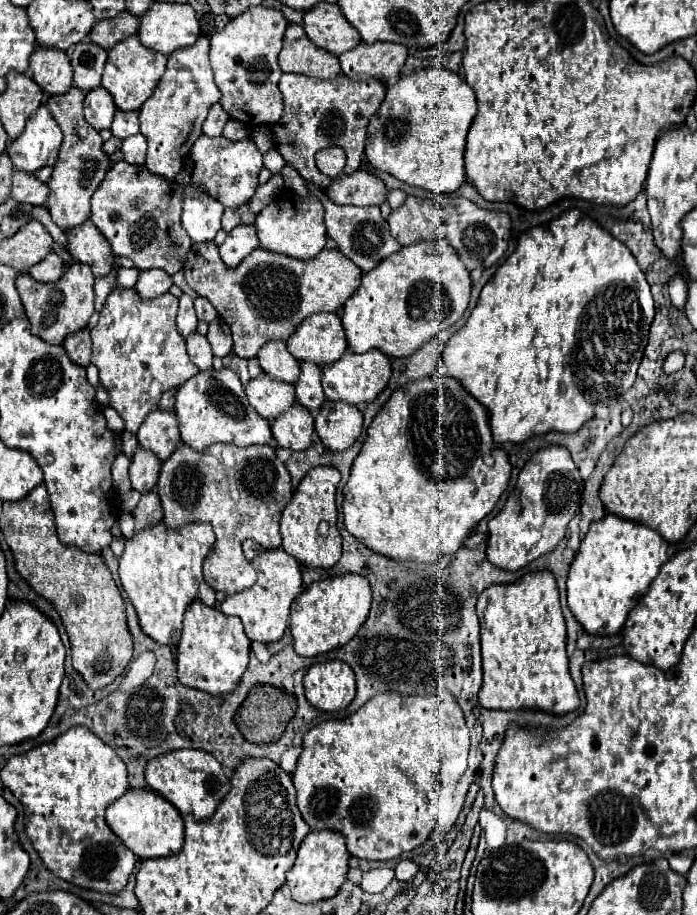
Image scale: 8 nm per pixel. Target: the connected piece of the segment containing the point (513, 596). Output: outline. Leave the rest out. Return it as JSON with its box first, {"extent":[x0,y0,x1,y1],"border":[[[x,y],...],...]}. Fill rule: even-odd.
{"extent":[478,571,580,715],"border":[[[536,571],[524,575],[516,583],[492,585],[484,589],[478,597],[478,617],[480,617],[480,637],[482,637],[482,671],[484,681],[478,693],[478,701],[486,709],[498,711],[544,711],[552,715],[566,715],[580,707],[580,697],[568,671],[566,657],[566,623],[558,601],[556,579],[550,571]]]}

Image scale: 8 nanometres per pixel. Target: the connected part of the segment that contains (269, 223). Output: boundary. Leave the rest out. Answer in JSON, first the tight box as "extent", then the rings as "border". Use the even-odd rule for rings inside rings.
{"extent":[254,189,326,261],"border":[[[292,189],[280,191],[280,195],[268,207],[264,207],[264,211],[260,211],[254,227],[258,231],[260,247],[300,261],[308,261],[316,257],[326,243],[324,207],[320,207],[320,201],[316,201],[314,195],[298,197],[292,193]]]}

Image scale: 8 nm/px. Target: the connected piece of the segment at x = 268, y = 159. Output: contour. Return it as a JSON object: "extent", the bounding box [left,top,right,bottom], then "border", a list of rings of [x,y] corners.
{"extent":[264,149,284,175],"border":[[[270,149],[266,155],[264,155],[264,165],[270,169],[270,173],[272,175],[278,175],[278,173],[282,173],[282,169],[284,169],[284,159],[280,159],[278,157],[278,151],[276,149]]]}

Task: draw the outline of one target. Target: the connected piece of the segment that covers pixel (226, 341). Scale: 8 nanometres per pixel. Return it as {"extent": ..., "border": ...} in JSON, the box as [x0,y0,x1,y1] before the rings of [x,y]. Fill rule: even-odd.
{"extent":[208,317,232,357],"border":[[[218,317],[210,323],[210,329],[208,329],[208,341],[210,341],[210,347],[214,351],[216,357],[224,357],[232,351],[232,335],[230,335],[230,327]]]}

